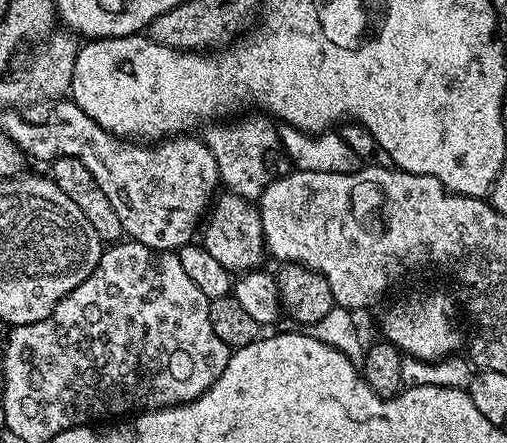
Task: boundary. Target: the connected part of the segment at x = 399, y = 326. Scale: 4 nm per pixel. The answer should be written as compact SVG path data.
M432 292L429 296L412 296L392 304L380 316L383 339L388 340L408 356L424 360L443 360L451 357L456 347L461 347L462 336L456 329L456 312L452 300L444 292Z

